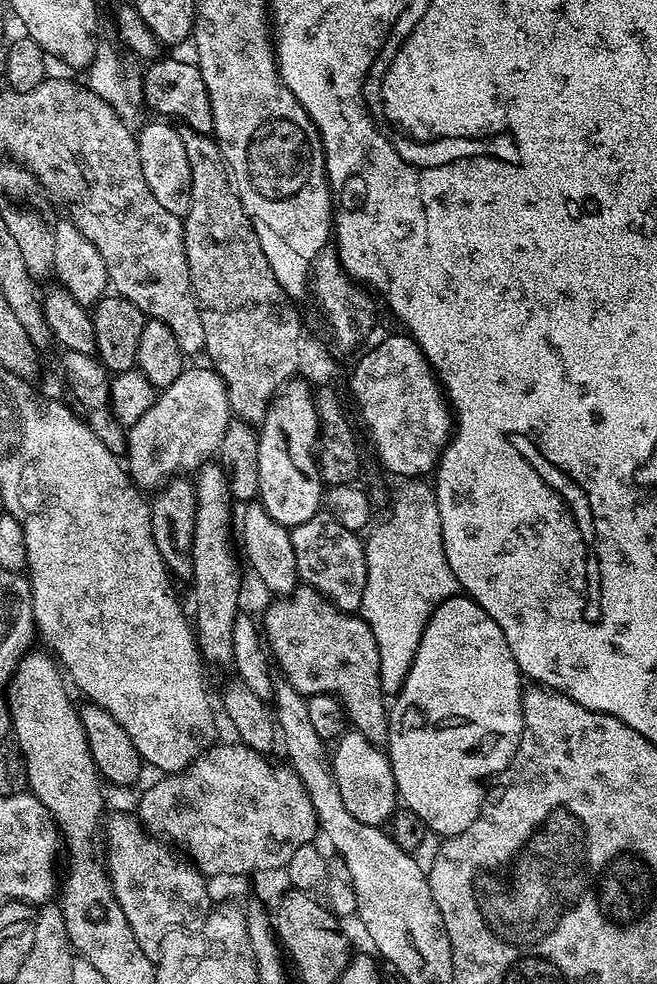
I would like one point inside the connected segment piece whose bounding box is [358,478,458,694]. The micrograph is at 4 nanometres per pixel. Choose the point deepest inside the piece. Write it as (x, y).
(407, 577)

